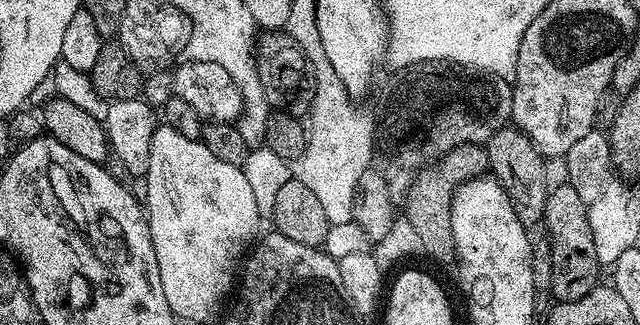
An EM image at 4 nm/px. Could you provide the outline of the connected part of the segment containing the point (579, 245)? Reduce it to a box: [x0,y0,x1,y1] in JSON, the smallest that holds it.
[543,184,602,302]

